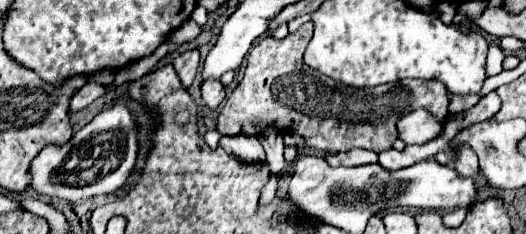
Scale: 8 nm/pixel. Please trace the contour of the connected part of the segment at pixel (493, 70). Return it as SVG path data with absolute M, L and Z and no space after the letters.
M493 44L493 46L489 48L489 54L487 54L487 76L501 72L501 62L503 62L503 58L505 58L503 50Z

